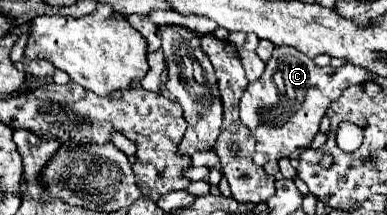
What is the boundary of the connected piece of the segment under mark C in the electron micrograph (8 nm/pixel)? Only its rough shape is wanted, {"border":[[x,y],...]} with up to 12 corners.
{"border":[[277,46],[241,122],[263,166],[309,148],[359,66]]}

